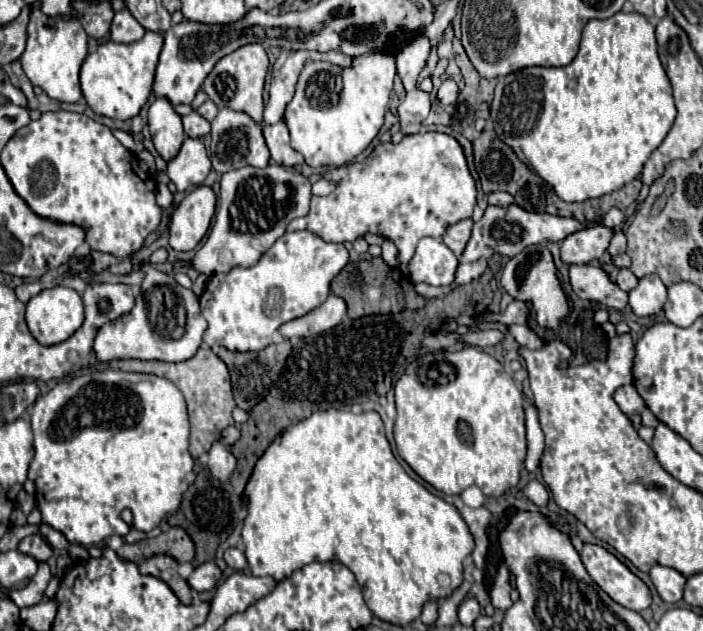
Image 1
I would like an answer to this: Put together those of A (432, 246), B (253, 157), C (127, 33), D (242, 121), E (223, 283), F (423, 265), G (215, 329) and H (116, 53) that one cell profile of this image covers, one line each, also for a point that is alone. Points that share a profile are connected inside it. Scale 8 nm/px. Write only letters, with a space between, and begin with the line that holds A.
A F
B D
C
E G
H

